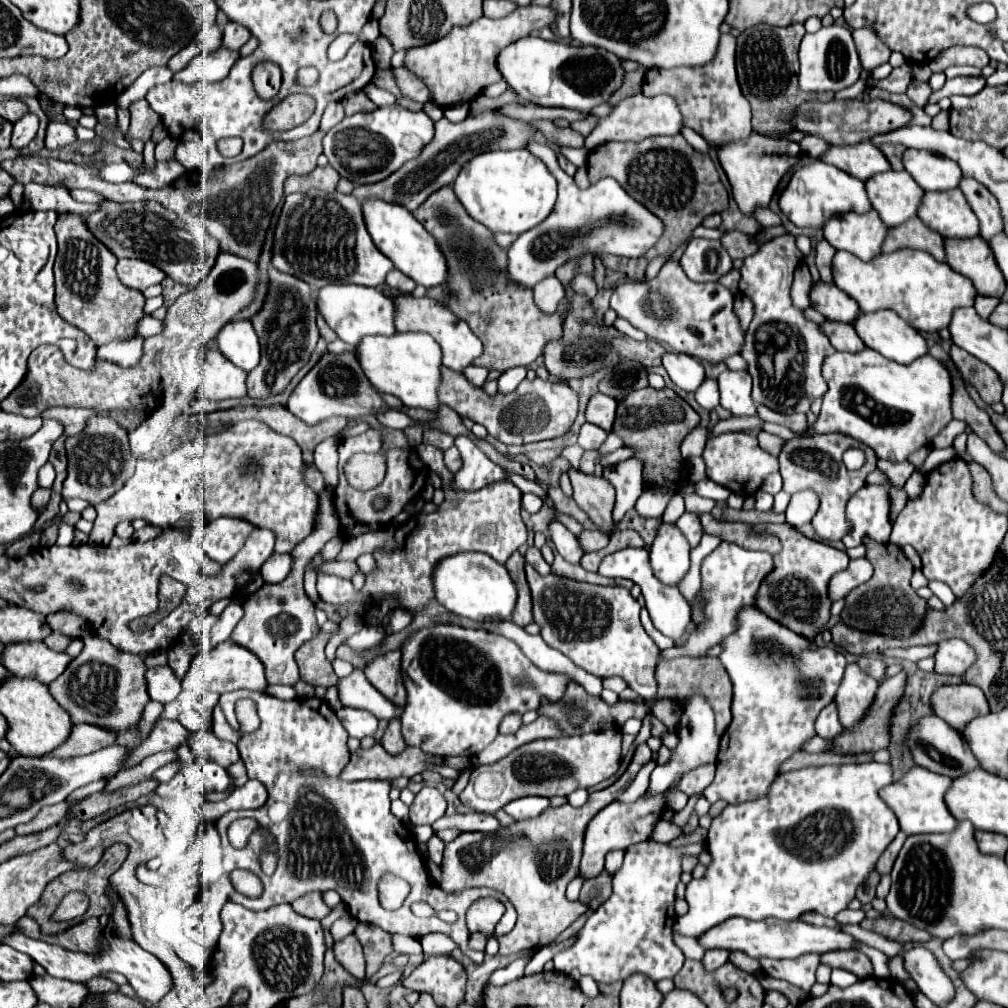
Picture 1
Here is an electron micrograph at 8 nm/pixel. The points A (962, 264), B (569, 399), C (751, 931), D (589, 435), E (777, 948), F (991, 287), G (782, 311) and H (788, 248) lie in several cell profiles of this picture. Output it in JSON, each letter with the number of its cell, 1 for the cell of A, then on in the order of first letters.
{"A":1,"B":2,"C":3,"D":4,"E":3,"F":1,"G":5,"H":5}

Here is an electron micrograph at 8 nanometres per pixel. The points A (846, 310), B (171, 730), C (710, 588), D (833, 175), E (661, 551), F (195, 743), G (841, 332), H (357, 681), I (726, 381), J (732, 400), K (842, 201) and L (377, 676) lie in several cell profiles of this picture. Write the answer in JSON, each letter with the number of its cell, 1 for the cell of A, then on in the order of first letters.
{"A":1,"B":2,"C":3,"D":4,"E":5,"F":6,"G":7,"H":8,"I":9,"J":9,"K":4,"L":10}

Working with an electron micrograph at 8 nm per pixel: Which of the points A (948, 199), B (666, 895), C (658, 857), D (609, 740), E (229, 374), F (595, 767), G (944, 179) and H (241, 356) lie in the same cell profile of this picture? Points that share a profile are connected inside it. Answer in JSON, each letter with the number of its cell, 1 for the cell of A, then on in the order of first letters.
{"A":1,"B":2,"C":2,"D":3,"E":4,"F":3,"G":5,"H":6}

